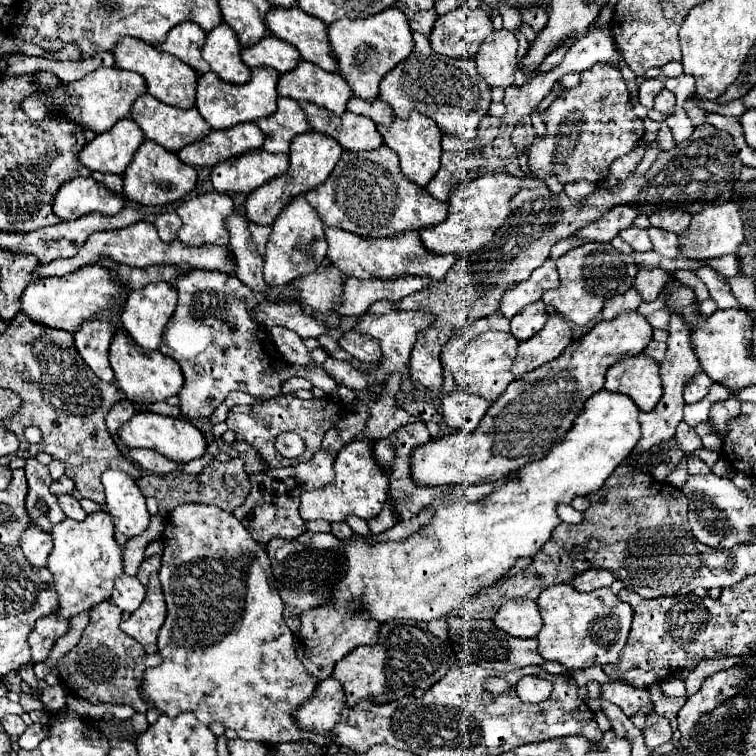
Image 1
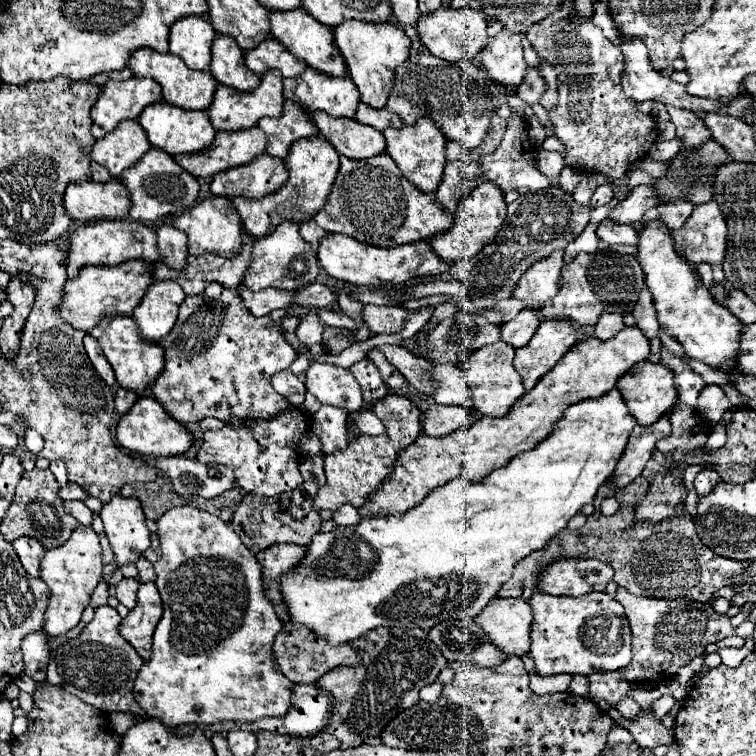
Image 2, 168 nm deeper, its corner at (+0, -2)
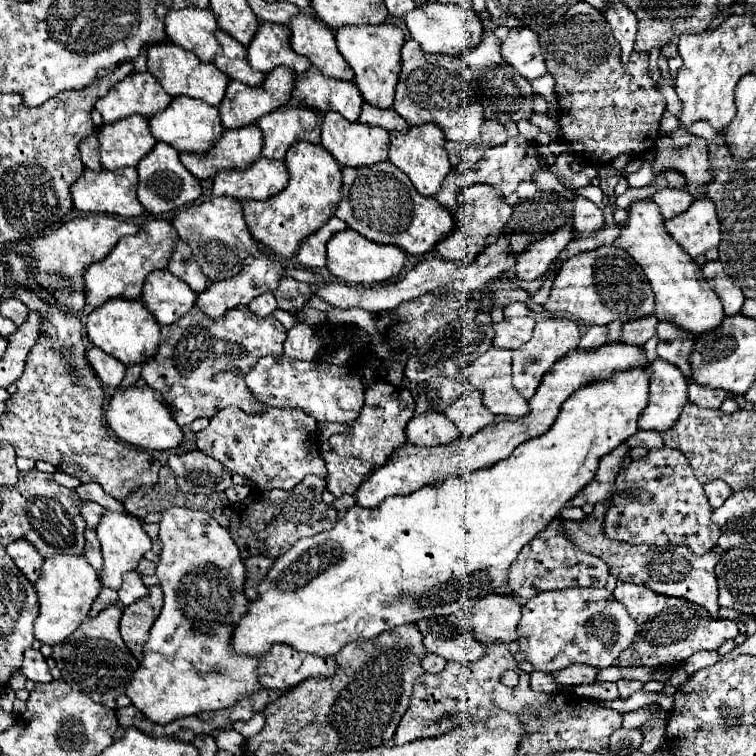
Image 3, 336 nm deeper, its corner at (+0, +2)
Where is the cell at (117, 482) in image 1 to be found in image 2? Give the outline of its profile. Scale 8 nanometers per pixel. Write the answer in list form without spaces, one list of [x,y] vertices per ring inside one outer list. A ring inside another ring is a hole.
[[[116,494],[102,506],[100,518],[114,552],[114,564],[118,568],[136,562],[140,554],[150,548],[150,532],[138,500],[126,500]]]

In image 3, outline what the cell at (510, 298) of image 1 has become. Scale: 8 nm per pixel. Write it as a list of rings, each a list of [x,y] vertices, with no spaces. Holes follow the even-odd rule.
[[[564,226],[556,230],[552,236],[546,236],[538,242],[534,242],[526,252],[520,254],[516,262],[516,274],[520,280],[538,280],[542,278],[550,264],[558,258],[558,254],[566,248],[566,244],[572,240],[572,226]]]

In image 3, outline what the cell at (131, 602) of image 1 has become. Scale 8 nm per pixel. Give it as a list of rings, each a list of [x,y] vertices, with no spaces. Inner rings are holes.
[[[126,572],[126,574],[122,576],[122,586],[120,586],[118,594],[120,594],[120,602],[122,602],[124,606],[130,606],[130,604],[136,602],[138,598],[148,596],[148,588],[142,584],[138,572]]]

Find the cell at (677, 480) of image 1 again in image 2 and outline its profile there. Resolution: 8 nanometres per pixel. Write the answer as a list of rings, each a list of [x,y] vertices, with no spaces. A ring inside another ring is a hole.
[[[720,420],[710,432],[710,438],[708,438],[708,444],[706,444],[704,452],[714,452],[720,446],[724,446],[724,442],[726,442],[726,422]]]

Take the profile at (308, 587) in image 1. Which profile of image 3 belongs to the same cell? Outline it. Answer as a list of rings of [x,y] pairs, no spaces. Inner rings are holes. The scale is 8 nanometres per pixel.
[[[266,554],[252,556],[252,558],[244,560],[244,564],[248,568],[248,574],[246,574],[246,596],[248,596],[248,600],[258,600],[258,584],[264,580],[264,576],[272,568],[274,560],[276,558],[270,558]]]

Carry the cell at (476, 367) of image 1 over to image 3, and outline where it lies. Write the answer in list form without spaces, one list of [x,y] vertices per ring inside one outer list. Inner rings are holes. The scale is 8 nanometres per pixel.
[[[492,346],[488,352],[484,352],[466,368],[466,374],[468,374],[468,382],[482,392],[482,402],[492,414],[518,418],[530,412],[528,402],[518,394],[518,390],[512,384],[512,350]]]

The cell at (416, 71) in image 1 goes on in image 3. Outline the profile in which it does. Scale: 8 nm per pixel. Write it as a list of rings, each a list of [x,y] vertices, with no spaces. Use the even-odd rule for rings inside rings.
[[[406,40],[402,48],[402,72],[396,86],[396,98],[392,106],[408,126],[420,126],[434,122],[442,128],[446,140],[466,142],[466,144],[484,144],[496,146],[506,142],[506,128],[496,120],[486,120],[482,114],[482,98],[476,90],[474,72],[464,64],[462,58],[444,56],[444,54],[426,54],[422,52],[416,40]]]

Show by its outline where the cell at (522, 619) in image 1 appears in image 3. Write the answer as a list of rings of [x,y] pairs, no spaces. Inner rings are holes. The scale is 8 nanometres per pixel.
[[[488,594],[484,600],[478,600],[470,612],[470,622],[474,628],[474,636],[476,640],[480,640],[482,644],[510,644],[516,642],[516,626],[520,622],[520,604],[518,600],[514,600],[512,596],[506,594]]]

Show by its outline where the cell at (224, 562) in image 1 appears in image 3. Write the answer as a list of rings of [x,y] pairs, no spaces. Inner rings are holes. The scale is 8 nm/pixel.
[[[190,508],[164,510],[158,526],[162,552],[156,564],[156,576],[160,578],[164,592],[164,606],[150,630],[150,640],[144,646],[144,660],[134,672],[126,692],[132,700],[132,706],[136,706],[146,718],[156,724],[168,724],[200,712],[234,708],[240,700],[262,690],[262,684],[258,678],[260,660],[238,654],[232,646],[234,630],[242,616],[248,612],[250,602],[244,594],[246,566],[230,532],[222,528],[210,514]]]

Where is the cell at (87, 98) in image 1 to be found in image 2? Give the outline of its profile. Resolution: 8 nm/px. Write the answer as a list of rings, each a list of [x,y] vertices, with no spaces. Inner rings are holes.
[[[128,78],[122,82],[108,80],[96,104],[92,106],[92,120],[106,132],[114,130],[122,120],[138,118],[150,104],[162,100],[162,88],[152,78]]]

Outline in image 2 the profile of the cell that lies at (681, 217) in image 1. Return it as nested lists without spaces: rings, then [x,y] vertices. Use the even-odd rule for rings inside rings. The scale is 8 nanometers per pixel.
[[[676,200],[676,202],[662,202],[656,204],[654,208],[650,208],[648,212],[644,212],[644,222],[650,220],[660,220],[668,226],[670,232],[682,228],[684,220],[688,220],[688,216],[692,214],[694,204],[690,200]]]

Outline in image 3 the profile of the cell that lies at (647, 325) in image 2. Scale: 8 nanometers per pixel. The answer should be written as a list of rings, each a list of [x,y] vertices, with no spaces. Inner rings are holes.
[[[652,314],[652,316],[644,316],[640,320],[632,320],[632,322],[626,322],[624,328],[622,328],[622,342],[626,344],[636,344],[636,346],[642,346],[646,344],[648,338],[652,338],[656,334],[656,324],[658,324],[658,318]]]

